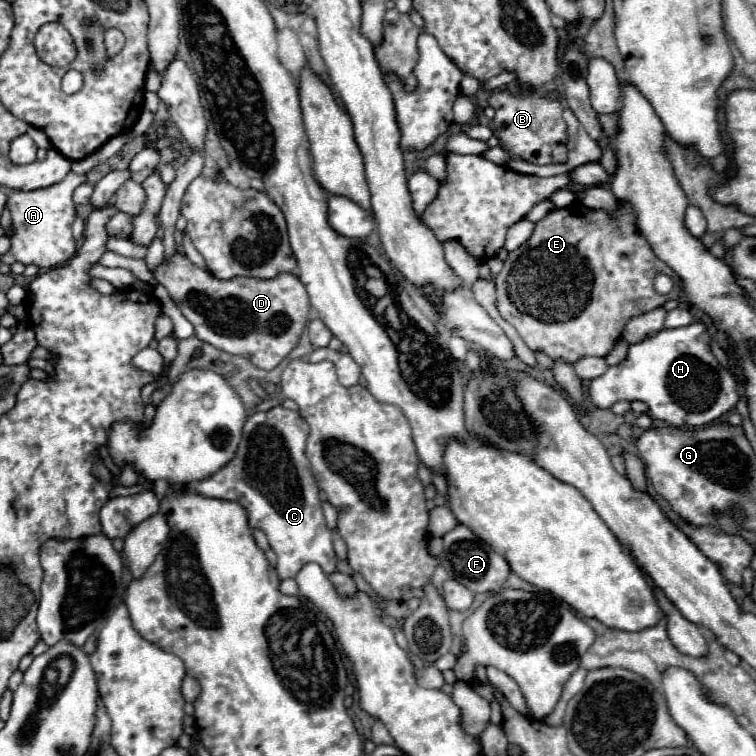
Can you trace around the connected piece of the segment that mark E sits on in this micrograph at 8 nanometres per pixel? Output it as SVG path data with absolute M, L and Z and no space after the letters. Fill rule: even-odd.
M581 201L549 211L535 223L533 235L519 249L507 255L503 269L497 275L497 301L501 317L517 329L531 351L541 351L553 361L563 363L573 363L583 355L605 357L621 337L629 317L663 307L667 301L677 299L679 291L679 275L655 255L639 231L635 211L627 201L617 201L613 215L605 209L589 209ZM657 273L667 273L673 277L675 289L669 295L655 293L653 277Z

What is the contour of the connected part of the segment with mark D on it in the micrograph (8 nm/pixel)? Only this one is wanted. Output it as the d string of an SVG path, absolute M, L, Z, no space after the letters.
M175 251L151 273L155 281L169 291L171 299L191 321L195 335L201 341L211 343L213 347L227 353L247 357L261 369L275 369L297 345L309 321L309 295L305 291L305 285L293 273L279 273L273 279L217 279L209 271L191 263L179 251Z

